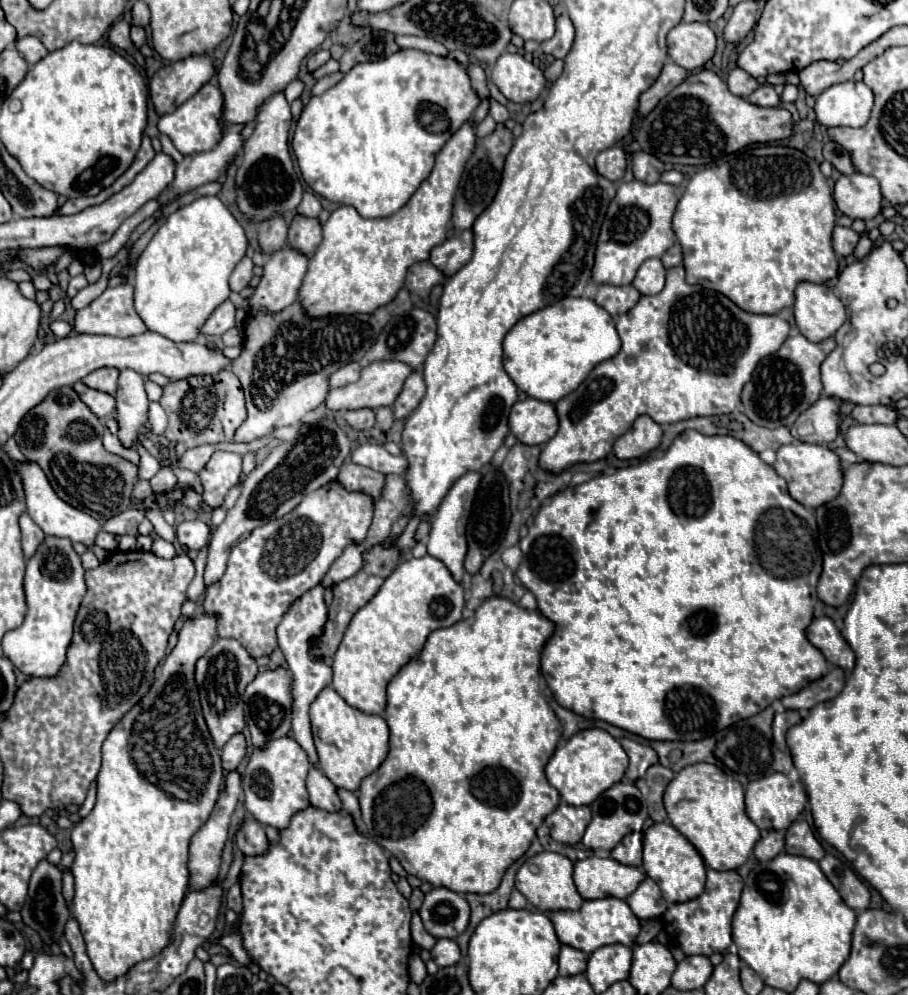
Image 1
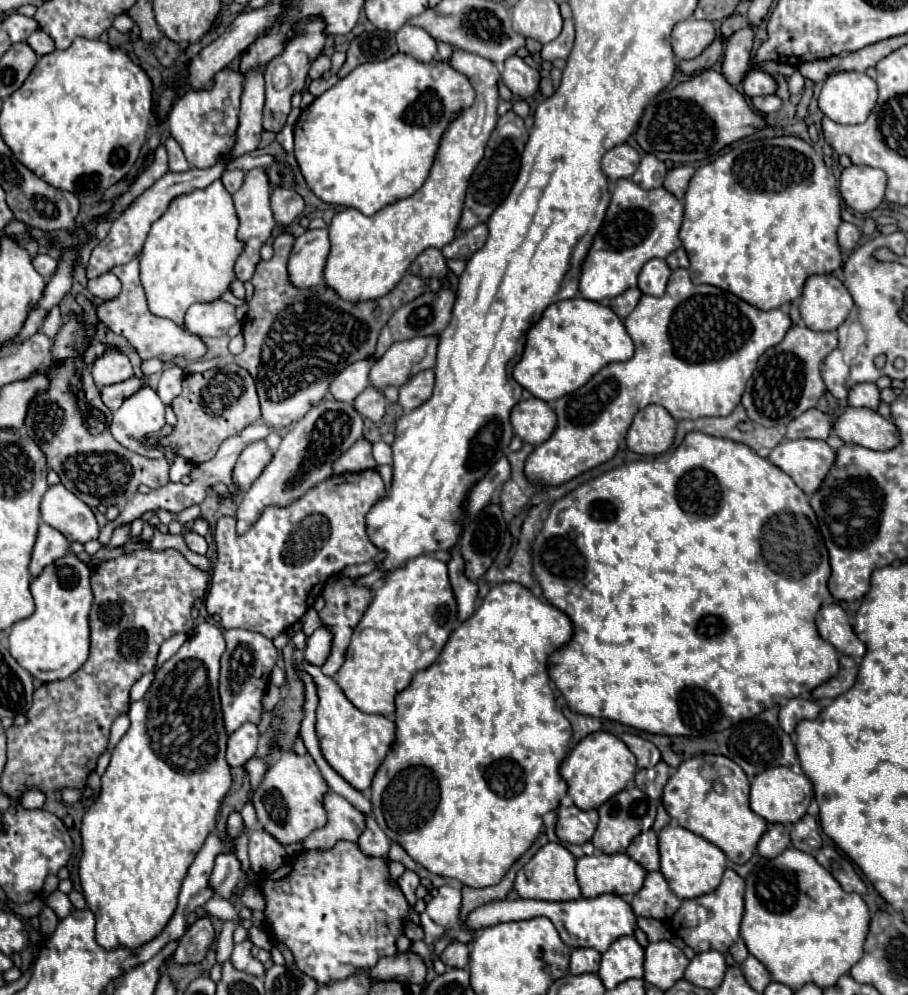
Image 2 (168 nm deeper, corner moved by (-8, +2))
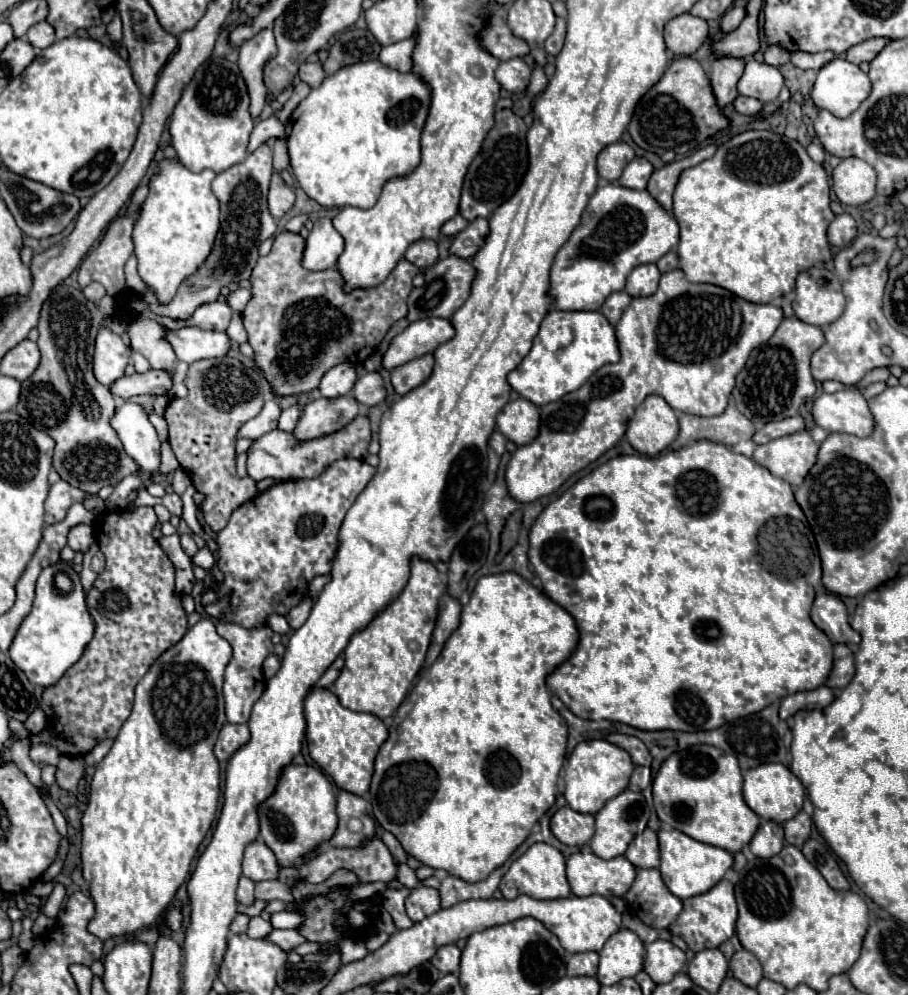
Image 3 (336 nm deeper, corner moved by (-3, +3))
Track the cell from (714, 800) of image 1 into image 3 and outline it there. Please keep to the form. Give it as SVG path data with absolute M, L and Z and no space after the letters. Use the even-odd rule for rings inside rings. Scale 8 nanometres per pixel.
M693 745L689 749L673 753L671 757L667 757L661 763L661 769L657 771L657 775L653 779L653 805L655 805L657 817L663 823L671 825L673 829L677 829L701 843L705 841L709 845L725 847L727 851L737 853L745 845L749 845L753 833L759 827L759 817L745 805L741 787L743 787L743 777L739 771L737 757L723 753L721 749L717 749L713 745Z

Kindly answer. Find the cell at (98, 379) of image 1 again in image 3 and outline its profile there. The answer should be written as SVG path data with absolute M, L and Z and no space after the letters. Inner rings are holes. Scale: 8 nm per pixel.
M101 327L93 355L93 373L97 381L105 387L113 385L123 375L127 361L129 361L129 349L123 343L123 339L109 327Z

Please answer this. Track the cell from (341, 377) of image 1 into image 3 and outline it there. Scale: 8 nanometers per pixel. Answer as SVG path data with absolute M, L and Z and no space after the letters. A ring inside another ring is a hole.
M341 363L333 369L329 369L321 383L319 383L319 391L323 397L333 399L333 397L343 397L347 393L351 393L353 385L357 381L357 373L355 367L351 363Z

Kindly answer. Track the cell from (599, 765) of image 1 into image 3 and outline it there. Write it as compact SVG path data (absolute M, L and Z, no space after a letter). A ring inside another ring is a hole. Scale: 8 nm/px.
M597 739L591 743L579 743L575 751L571 753L569 763L565 767L565 777L563 777L565 799L573 811L595 815L605 805L605 801L617 797L617 793L623 793L627 789L631 771L633 771L633 761L629 753L623 751L621 747L605 739Z

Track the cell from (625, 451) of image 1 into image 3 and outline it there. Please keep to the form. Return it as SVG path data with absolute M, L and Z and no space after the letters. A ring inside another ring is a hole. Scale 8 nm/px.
M649 395L635 411L627 427L627 441L645 455L661 453L675 441L679 423L675 411L659 395Z

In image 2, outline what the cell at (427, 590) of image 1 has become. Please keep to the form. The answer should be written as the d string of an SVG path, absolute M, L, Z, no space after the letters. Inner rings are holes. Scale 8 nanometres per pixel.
M422 554L392 570L354 628L346 660L336 682L346 698L366 714L390 716L394 698L404 690L416 670L428 668L442 652L448 636L458 624L458 604L450 586L446 562Z

